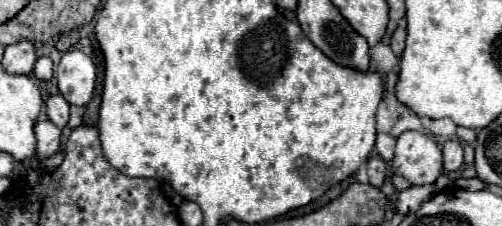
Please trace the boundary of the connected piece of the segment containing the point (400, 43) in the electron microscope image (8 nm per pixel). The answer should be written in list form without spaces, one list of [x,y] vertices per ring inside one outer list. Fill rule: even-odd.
[[[403,18],[403,20],[399,22],[393,38],[391,38],[391,50],[395,52],[397,58],[401,58],[403,50],[405,50],[405,36],[407,36],[407,22],[405,22],[405,18]]]

